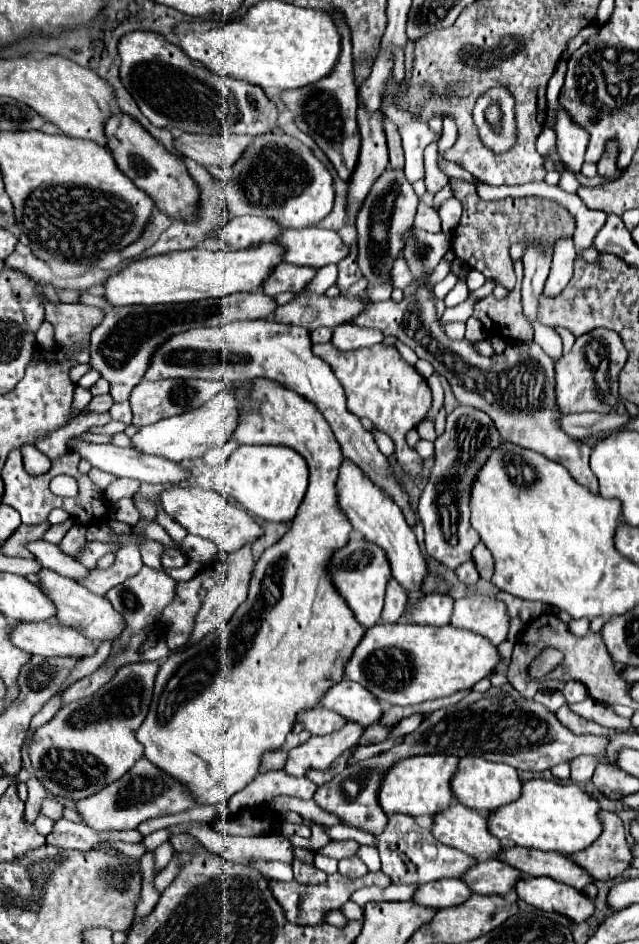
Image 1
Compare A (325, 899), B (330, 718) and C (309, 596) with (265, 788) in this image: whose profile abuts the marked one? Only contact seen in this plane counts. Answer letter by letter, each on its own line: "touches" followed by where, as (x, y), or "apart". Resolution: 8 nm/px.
A: apart
B: apart
C: touches (242, 788)

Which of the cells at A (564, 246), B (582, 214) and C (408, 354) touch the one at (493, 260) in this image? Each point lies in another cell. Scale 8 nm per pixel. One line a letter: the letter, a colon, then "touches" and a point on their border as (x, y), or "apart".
A: touches (562, 237)
B: touches (569, 212)
C: apart

